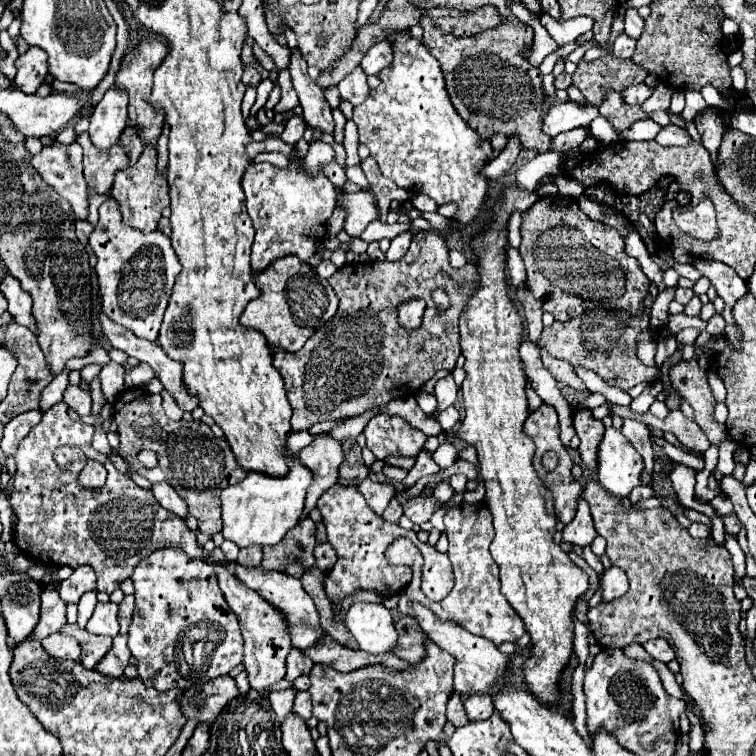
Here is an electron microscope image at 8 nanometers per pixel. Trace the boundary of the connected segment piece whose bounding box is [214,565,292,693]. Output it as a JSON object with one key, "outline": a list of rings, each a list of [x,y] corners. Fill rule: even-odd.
{"outline":[[[216,565],[214,571],[220,581],[220,589],[240,623],[240,631],[244,637],[244,665],[246,665],[250,687],[260,693],[268,693],[268,687],[284,679],[286,673],[286,655],[292,649],[286,621],[278,609],[274,609],[260,595],[256,595],[256,591],[248,589],[228,567]]]}

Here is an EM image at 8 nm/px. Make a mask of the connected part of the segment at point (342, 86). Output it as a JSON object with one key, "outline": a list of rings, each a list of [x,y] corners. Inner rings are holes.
{"outline":[[[356,67],[348,77],[344,77],[340,83],[338,83],[338,89],[340,89],[340,97],[350,101],[352,105],[360,105],[366,97],[368,97],[368,83],[366,83],[366,75],[360,67]]]}

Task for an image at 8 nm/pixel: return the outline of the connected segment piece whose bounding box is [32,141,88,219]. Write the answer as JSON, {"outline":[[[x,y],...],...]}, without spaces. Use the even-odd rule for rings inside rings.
{"outline":[[[56,141],[52,147],[44,147],[38,155],[34,155],[32,165],[54,191],[58,191],[64,199],[70,201],[76,217],[86,219],[88,199],[86,181],[82,175],[80,145],[60,145]]]}

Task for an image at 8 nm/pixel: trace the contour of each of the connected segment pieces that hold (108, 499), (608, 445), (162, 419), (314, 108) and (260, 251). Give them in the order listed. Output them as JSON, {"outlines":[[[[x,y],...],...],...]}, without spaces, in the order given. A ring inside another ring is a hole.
{"outlines":[[[[56,403],[52,409],[44,411],[42,421],[32,427],[14,455],[16,473],[10,505],[18,519],[14,529],[16,547],[36,563],[68,565],[72,569],[90,565],[96,571],[98,589],[108,595],[116,591],[122,581],[132,577],[140,559],[156,549],[176,547],[188,557],[202,559],[204,551],[198,547],[196,533],[192,533],[180,517],[168,513],[148,489],[138,487],[128,475],[120,473],[104,453],[98,453],[92,447],[94,427],[70,419],[66,411],[66,403]],[[62,445],[76,445],[86,457],[104,461],[108,471],[106,485],[100,489],[70,485],[70,475],[62,475],[52,457]]],[[[608,427],[598,445],[598,481],[616,497],[628,497],[630,491],[640,485],[640,473],[644,469],[642,457],[626,441],[626,437]]],[[[126,389],[122,397],[114,403],[114,421],[120,435],[120,455],[136,467],[150,483],[168,481],[188,505],[188,513],[198,519],[198,529],[202,533],[214,535],[220,531],[220,489],[236,485],[246,477],[246,471],[236,463],[234,453],[226,439],[214,437],[212,429],[202,421],[172,421],[164,415],[162,397],[148,395],[142,389]],[[142,449],[152,449],[158,455],[158,465],[154,469],[140,467],[138,453]]],[[[291,49],[288,70],[291,76],[293,88],[298,93],[300,105],[304,109],[304,119],[308,121],[310,129],[314,131],[310,145],[320,141],[324,133],[334,135],[334,119],[330,113],[330,105],[322,93],[322,89],[306,74],[308,65],[303,60],[299,49]]],[[[252,163],[242,177],[242,189],[246,193],[246,207],[248,215],[256,229],[256,239],[252,245],[252,271],[264,271],[274,259],[296,255],[300,261],[308,261],[314,253],[318,243],[322,243],[326,235],[326,221],[334,213],[336,207],[336,191],[330,179],[320,171],[322,165],[318,163],[290,163],[286,169],[280,169],[270,163]]]]}

